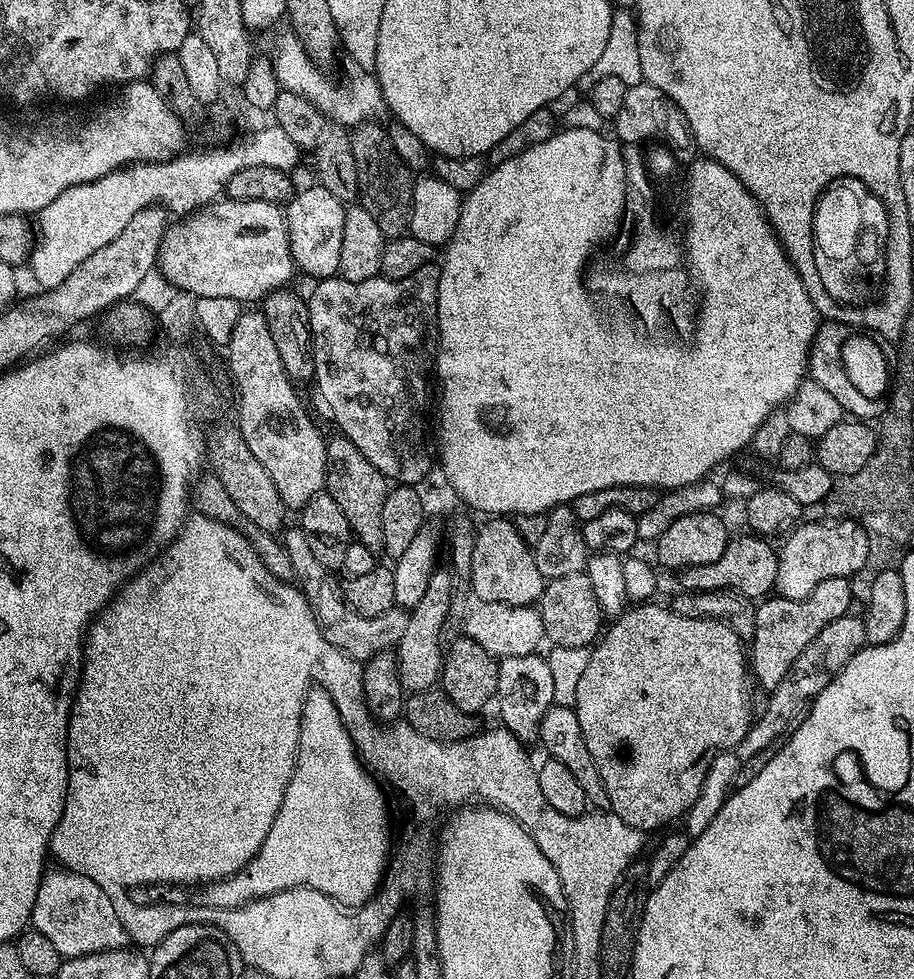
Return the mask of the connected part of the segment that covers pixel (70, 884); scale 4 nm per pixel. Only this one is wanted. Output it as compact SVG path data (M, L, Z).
M63 866L55 867L45 871L38 886L31 927L41 932L62 958L90 956L95 952L129 947L128 931L122 926L106 890L102 890L98 882L90 882L90 878L77 872L69 872Z

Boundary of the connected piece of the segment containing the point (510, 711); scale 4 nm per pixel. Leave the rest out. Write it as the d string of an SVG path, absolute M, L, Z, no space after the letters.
M533 654L522 657L506 657L499 661L496 669L498 686L494 697L495 707L500 707L499 723L516 735L521 742L535 741L540 734L540 723L548 709L557 703L556 676L552 668Z

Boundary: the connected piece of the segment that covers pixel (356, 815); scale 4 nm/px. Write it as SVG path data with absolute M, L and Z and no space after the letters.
M319 686L309 687L302 706L296 765L286 786L282 806L274 822L270 822L270 834L266 834L266 842L262 842L254 858L250 858L248 865L239 872L226 876L223 880L193 887L191 903L198 908L243 908L255 900L277 896L291 888L309 888L326 894L335 904L349 910L361 908L380 876L380 860L384 860L385 831L390 817L390 804L385 793L380 792L381 785L368 784L368 780L364 780L368 772L369 769L357 752L352 736L326 690Z

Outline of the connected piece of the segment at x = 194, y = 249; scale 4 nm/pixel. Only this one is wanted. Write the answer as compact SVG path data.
M224 198L185 215L179 222L181 224L173 223L164 233L158 269L181 293L189 292L192 298L234 298L241 302L260 302L270 293L291 285L288 283L292 280L294 265L288 237L288 217L281 205Z

